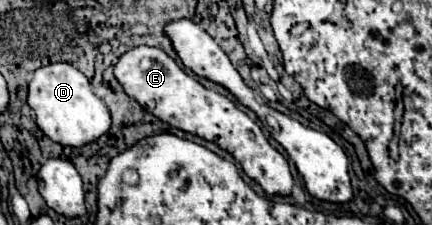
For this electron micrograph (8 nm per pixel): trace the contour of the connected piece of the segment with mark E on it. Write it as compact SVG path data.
M147 45L133 47L119 57L113 67L113 75L123 85L125 93L143 109L157 115L157 119L201 139L213 141L221 149L231 153L241 163L245 175L257 181L267 195L291 193L293 177L289 171L289 163L277 149L271 147L261 127L251 121L231 99L205 89L197 79L189 77L165 51Z

